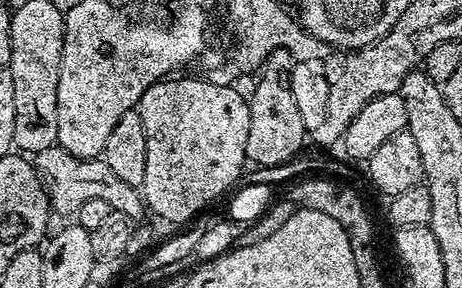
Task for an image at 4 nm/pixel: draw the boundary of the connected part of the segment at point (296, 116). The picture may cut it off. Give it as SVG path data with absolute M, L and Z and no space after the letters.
M284 49L270 52L267 61L264 62L259 71L260 79L256 82L252 94L248 98L250 108L250 136L246 136L246 159L252 162L256 168L271 168L291 163L297 157L296 154L306 143L306 131L302 124L302 115L298 113L298 104L295 96L292 95L292 53Z

